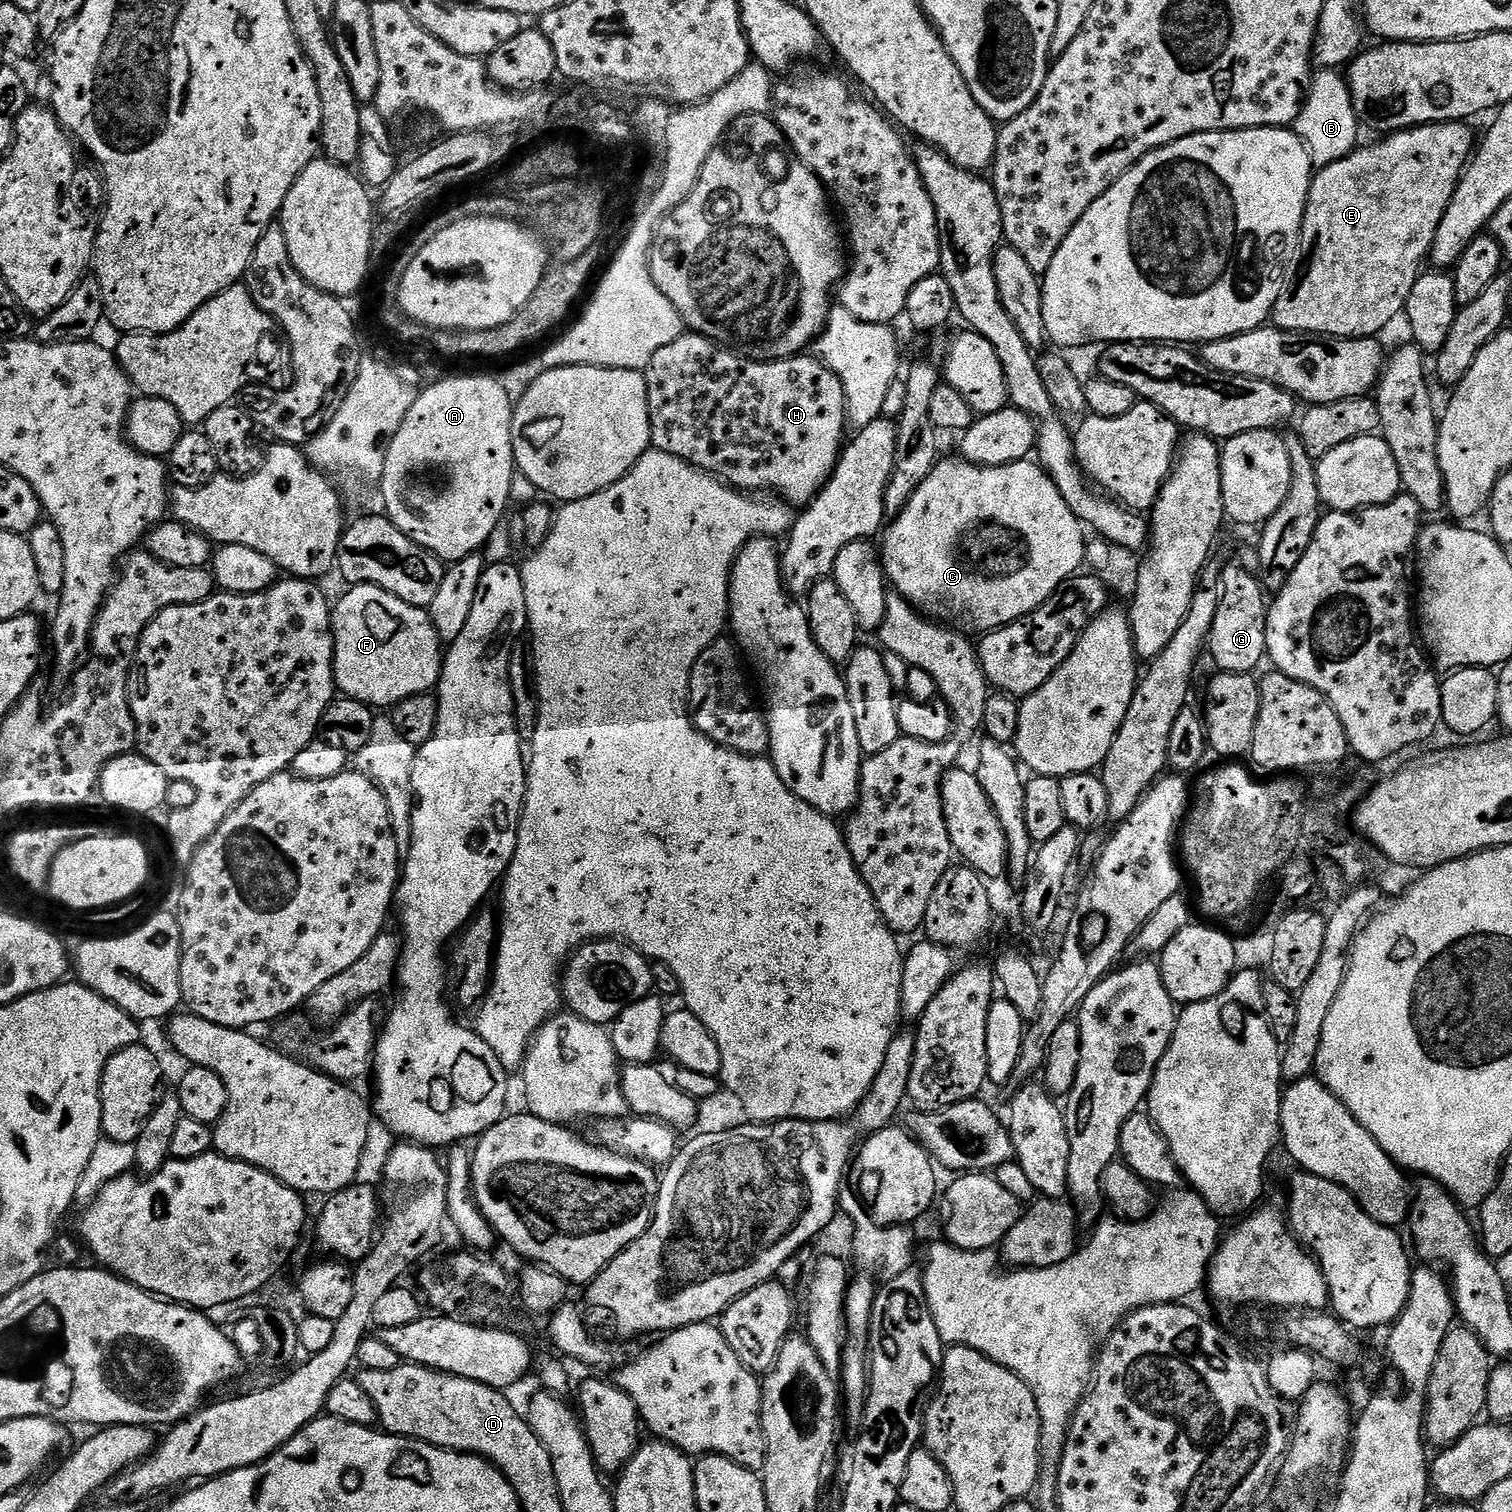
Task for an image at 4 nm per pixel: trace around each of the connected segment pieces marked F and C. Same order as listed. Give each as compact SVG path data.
M357 584L347 590L349 592L340 601L335 601L332 609L336 638L336 656L332 659L332 665L336 671L337 689L347 699L357 700L376 710L388 710L406 698L432 692L440 682L444 652L440 636L434 630L427 611L402 602L402 598L373 584Z
M963 458L955 459L937 459L926 478L926 482L922 482L922 486L918 486L918 490L914 490L910 502L906 504L904 509L895 513L893 520L896 521L893 524L891 521L887 525L882 536L882 541L884 540L884 548L882 544L884 574L888 578L889 585L894 589L895 595L907 600L917 612L929 618L935 618L957 630L963 630L965 633L983 634L993 632L996 628L1004 628L1007 624L1013 624L1016 620L1021 620L1023 616L1030 615L1038 606L1042 606L1049 600L1067 580L1072 579L1081 571L1082 565L1085 563L1086 535L1084 536L1084 532L1086 533L1086 528L1085 525L1081 524L1080 519L1072 513L1070 506L1066 506L1062 494L1058 494L1058 486L1054 486L1054 482L1039 463L1026 459L1006 466L984 468L981 464L970 464Z

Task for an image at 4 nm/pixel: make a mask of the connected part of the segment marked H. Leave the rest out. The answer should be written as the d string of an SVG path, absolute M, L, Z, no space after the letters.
M685 334L679 336L670 346L662 346L654 358L650 358L648 367L644 372L644 381L648 384L648 413L650 414L650 430L652 431L651 447L657 448L657 453L668 458L685 460L687 464L693 464L701 468L703 472L711 472L720 477L725 484L731 484L733 488L745 494L772 494L777 492L777 497L782 498L783 503L789 506L807 506L818 495L821 488L832 476L836 464L840 460L841 451L846 443L844 427L849 427L848 399L846 390L838 378L826 367L824 361L812 354L801 354L790 360L754 360L735 350L729 350L714 340L707 340L705 336Z

